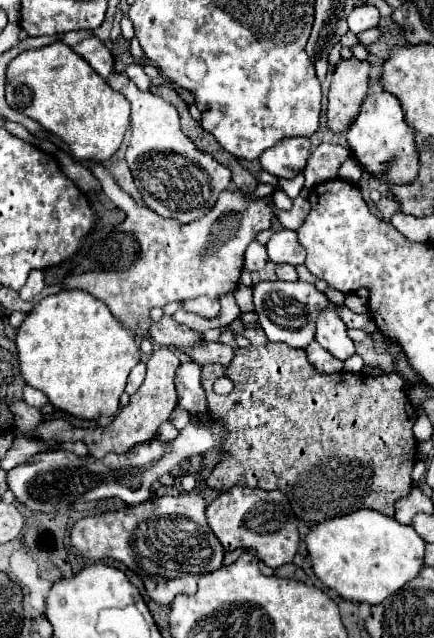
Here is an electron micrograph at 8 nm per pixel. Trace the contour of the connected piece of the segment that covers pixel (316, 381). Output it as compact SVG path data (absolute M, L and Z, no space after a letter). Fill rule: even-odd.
M246 327L246 339L252 339L252 345L242 349L242 347L236 347L234 349L234 357L230 361L228 367L220 365L220 363L210 363L210 365L204 365L202 367L202 387L206 391L206 405L208 405L208 415L216 421L220 421L224 427L228 427L228 437L224 439L224 445L222 445L222 457L220 461L216 463L216 467L212 469L210 477L206 479L206 485L212 487L212 489L218 489L218 491L228 491L232 487L242 485L242 487L252 487L252 489L264 489L264 491L280 491L288 497L294 513L300 517L300 519L306 519L306 521L312 521L312 523L320 523L320 521L326 521L326 519L332 519L336 515L348 515L348 513L354 513L354 511L360 511L360 509L374 509L374 511L380 511L388 517L394 515L394 503L396 499L404 497L410 493L412 489L412 467L416 463L416 439L412 435L412 427L414 427L414 421L416 421L416 411L412 407L412 403L408 401L406 397L406 391L404 391L404 379L398 375L398 373L384 373L384 375L378 375L378 377L372 377L372 375L366 375L360 377L360 373L316 373L316 369L312 369L310 361L308 361L308 355L304 349L292 349L288 345L280 345L280 343L272 343L268 341L268 337L264 337L264 331L258 329L258 327ZM218 377L230 377L232 383L234 383L234 391L230 395L216 395L212 385Z

